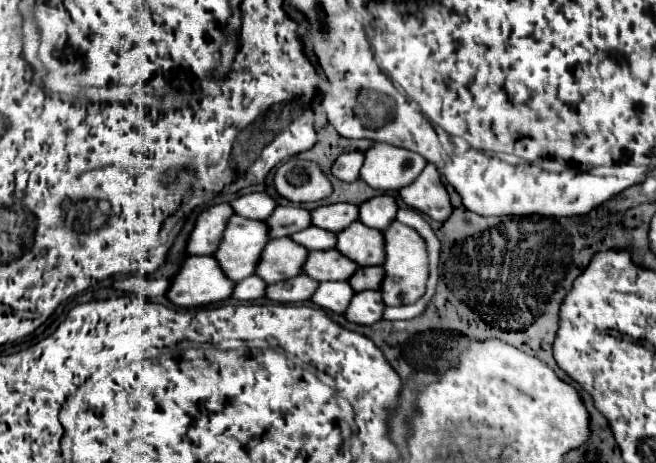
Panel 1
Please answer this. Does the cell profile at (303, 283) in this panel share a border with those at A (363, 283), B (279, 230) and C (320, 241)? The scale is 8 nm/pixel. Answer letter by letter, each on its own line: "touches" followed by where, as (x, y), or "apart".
A: apart
B: apart
C: apart

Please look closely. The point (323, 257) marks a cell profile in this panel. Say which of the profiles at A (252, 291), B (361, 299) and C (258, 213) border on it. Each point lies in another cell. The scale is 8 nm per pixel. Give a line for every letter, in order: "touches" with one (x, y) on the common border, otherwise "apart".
A: apart
B: apart
C: apart

